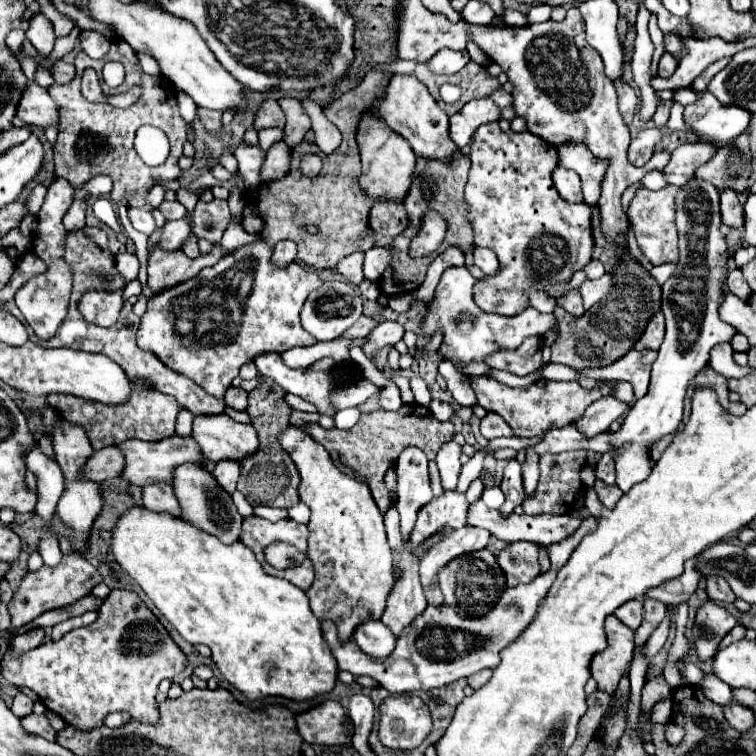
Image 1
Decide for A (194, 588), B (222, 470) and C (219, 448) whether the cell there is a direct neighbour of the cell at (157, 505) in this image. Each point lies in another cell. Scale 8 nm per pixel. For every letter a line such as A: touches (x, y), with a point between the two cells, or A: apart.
A: touches (161, 512)
B: apart
C: apart

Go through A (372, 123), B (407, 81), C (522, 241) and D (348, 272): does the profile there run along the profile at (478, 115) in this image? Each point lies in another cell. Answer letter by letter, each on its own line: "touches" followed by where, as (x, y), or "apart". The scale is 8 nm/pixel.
A: apart
B: touches (449, 135)
C: touches (479, 126)
D: apart

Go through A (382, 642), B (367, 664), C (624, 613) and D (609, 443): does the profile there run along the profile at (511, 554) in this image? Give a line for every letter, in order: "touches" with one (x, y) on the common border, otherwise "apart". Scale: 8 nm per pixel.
A: apart
B: touches (523, 583)
C: apart
D: apart

